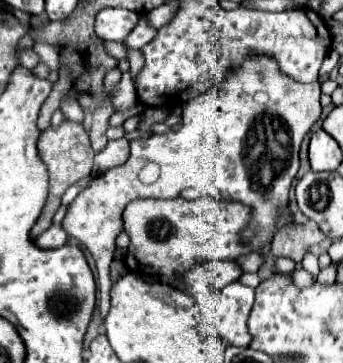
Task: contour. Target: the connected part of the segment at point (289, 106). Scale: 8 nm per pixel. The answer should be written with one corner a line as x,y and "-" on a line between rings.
248,56
244,64
232,66
216,86
212,86
208,92
188,102
192,102
192,112
188,110
184,112
184,118
188,118
188,122
182,122
182,126
172,132
154,134
142,140
132,140
130,158
122,166
108,168
106,172
96,176
90,182
90,186
84,188
76,196
76,200
70,204
66,212
62,228
90,250
98,266
100,320
106,318
110,308
110,288
112,288
110,262
116,250
114,240
122,232
122,212
128,206
128,202
136,198
176,198
178,196
186,200
195,200
206,194
216,200
246,202
246,206
254,208
256,220
254,220
254,226
246,230
244,240
264,248
260,250
262,256
266,258
262,272
274,274
276,258
270,254
270,240
280,230
276,226
276,218
278,218
276,212
280,210
280,206
288,204
288,190
300,166
300,160
298,160
300,142
306,136
306,132
320,120
320,112
322,112
320,82
314,82
314,84
296,82
288,78
286,74
280,74
274,58

